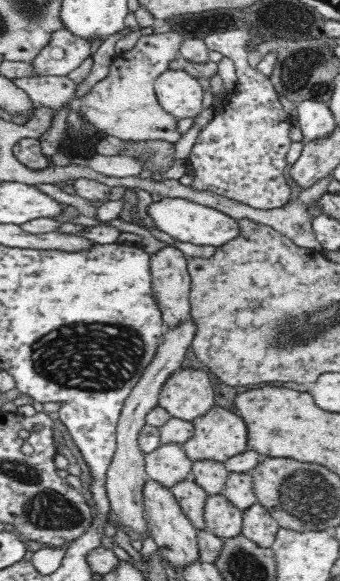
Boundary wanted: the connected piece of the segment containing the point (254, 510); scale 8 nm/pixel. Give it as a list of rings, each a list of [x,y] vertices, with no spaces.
[[[254,502],[250,508],[243,510],[242,514],[241,533],[260,546],[270,547],[276,539],[280,526],[268,509],[259,502]]]

